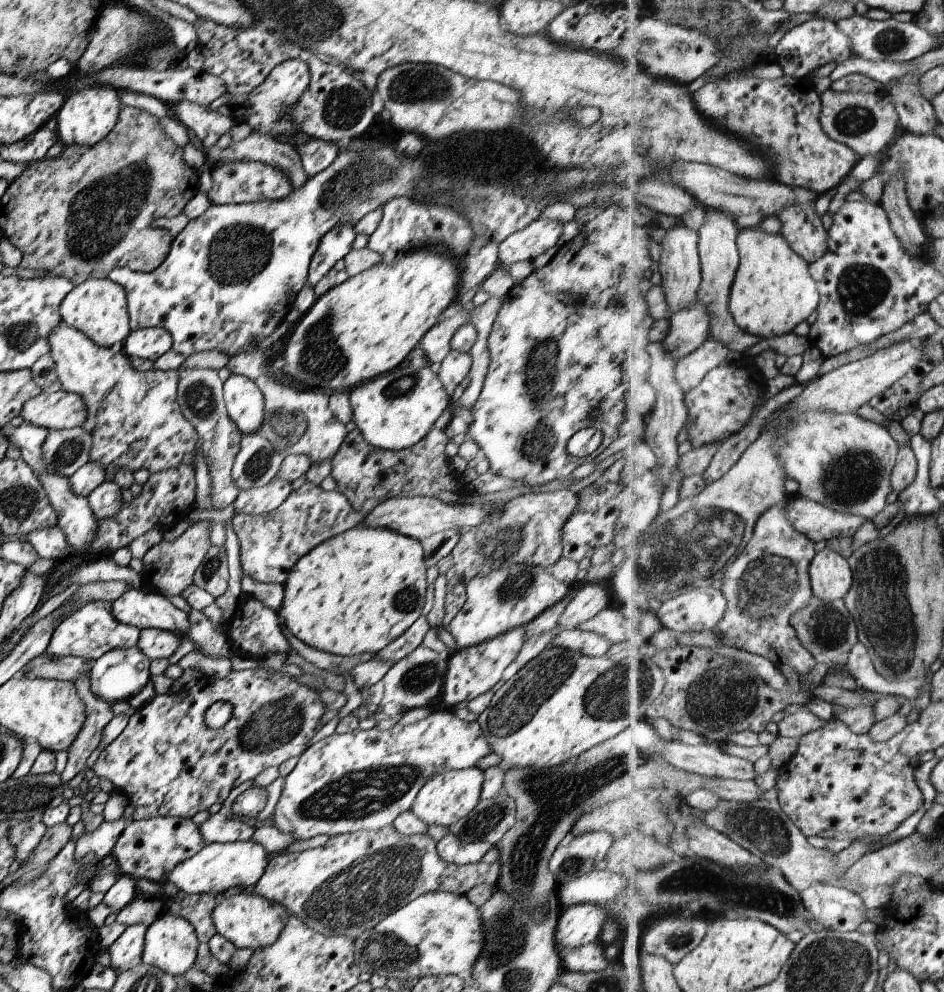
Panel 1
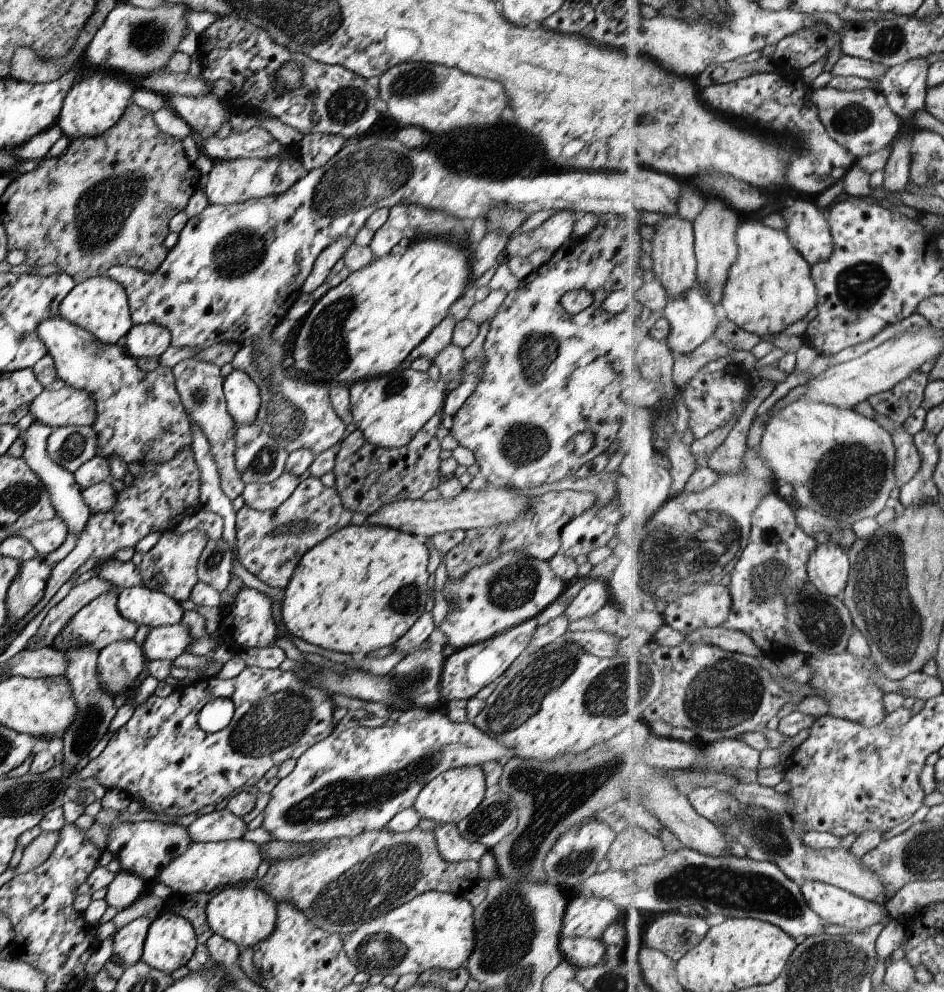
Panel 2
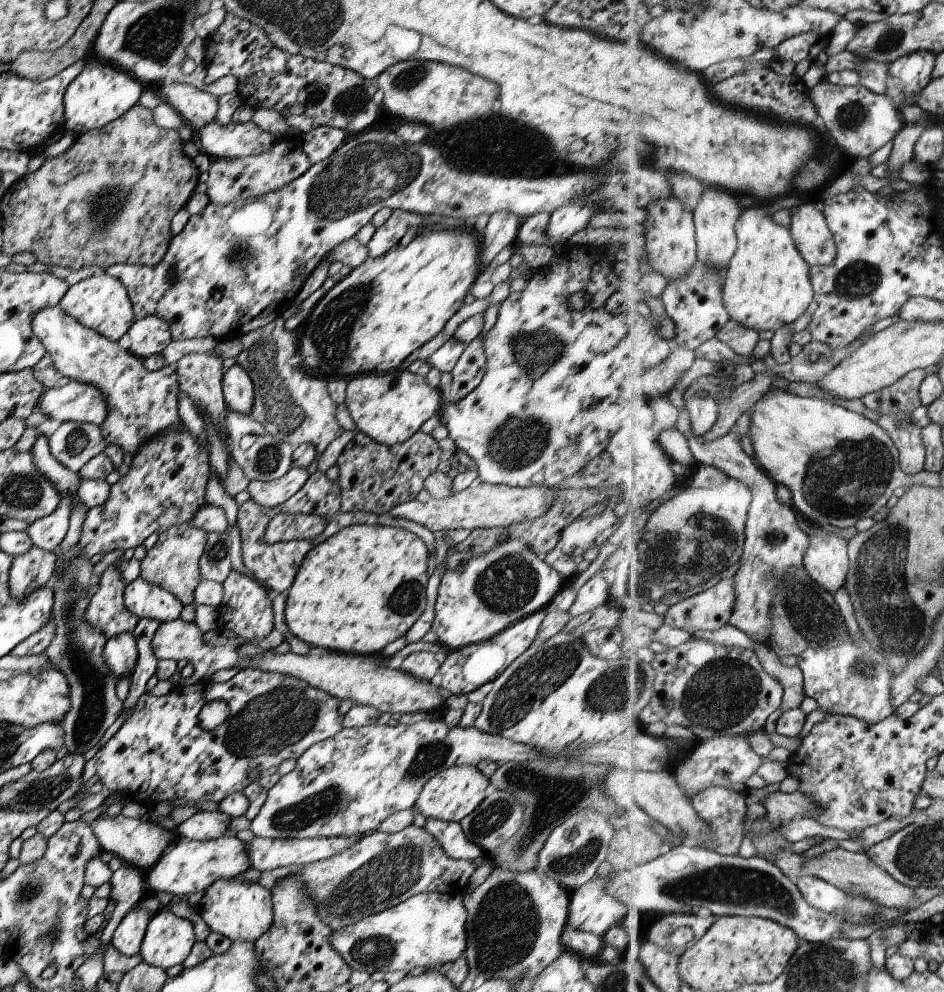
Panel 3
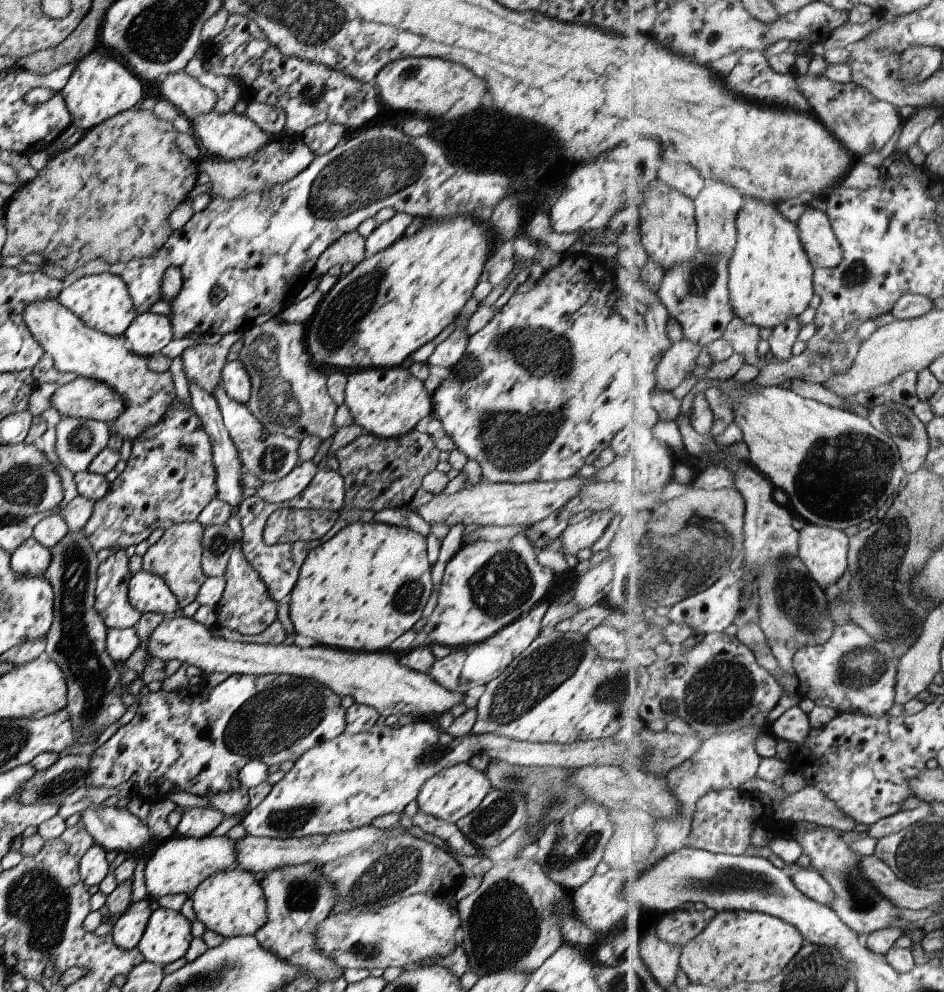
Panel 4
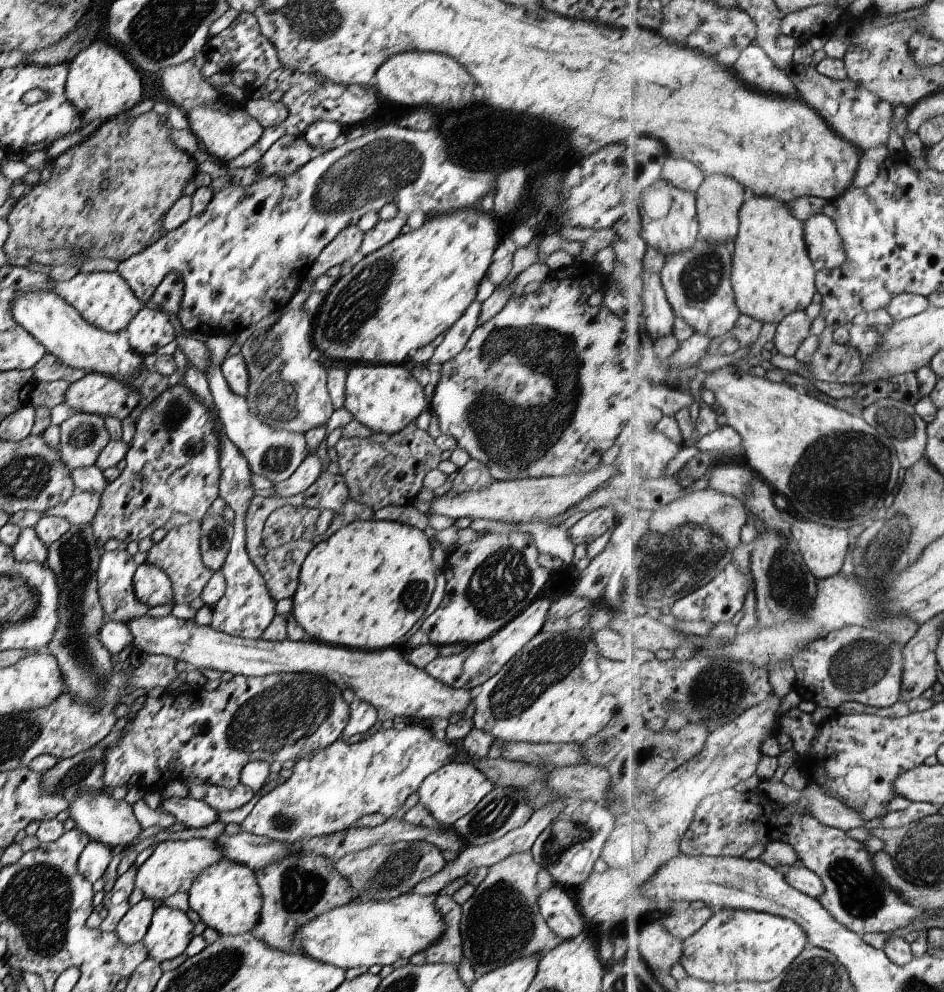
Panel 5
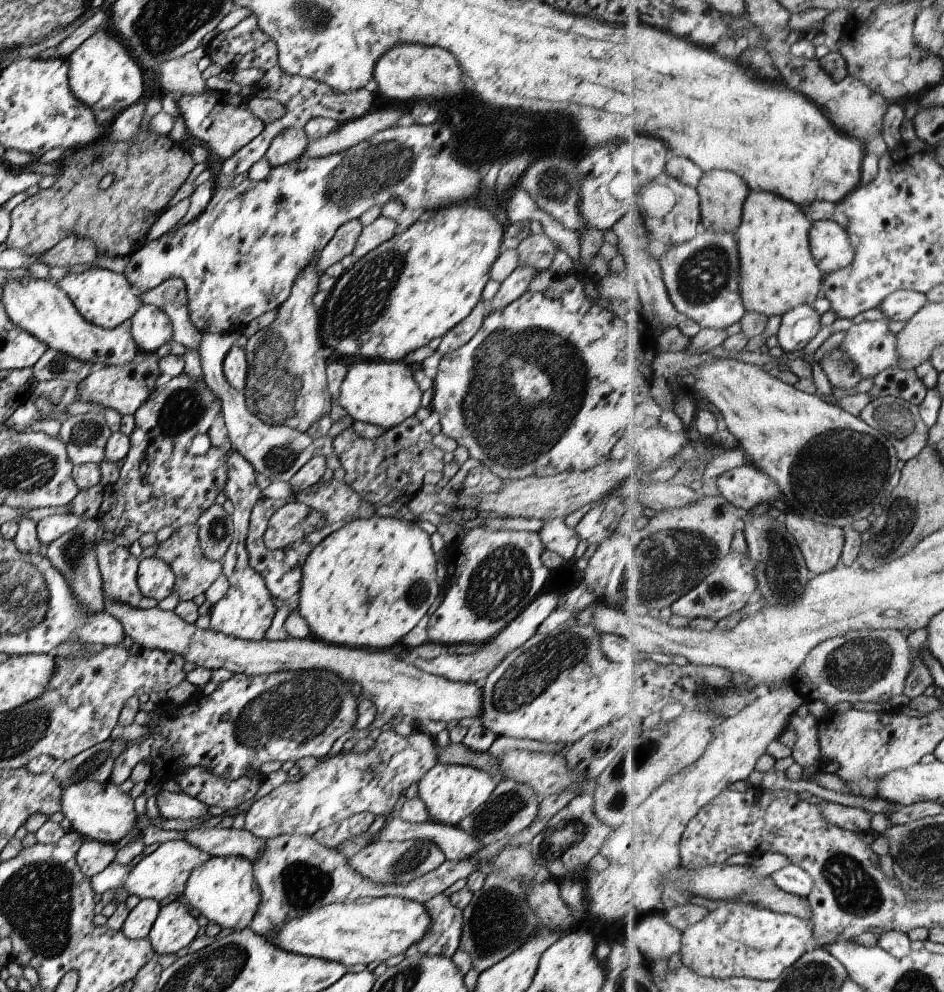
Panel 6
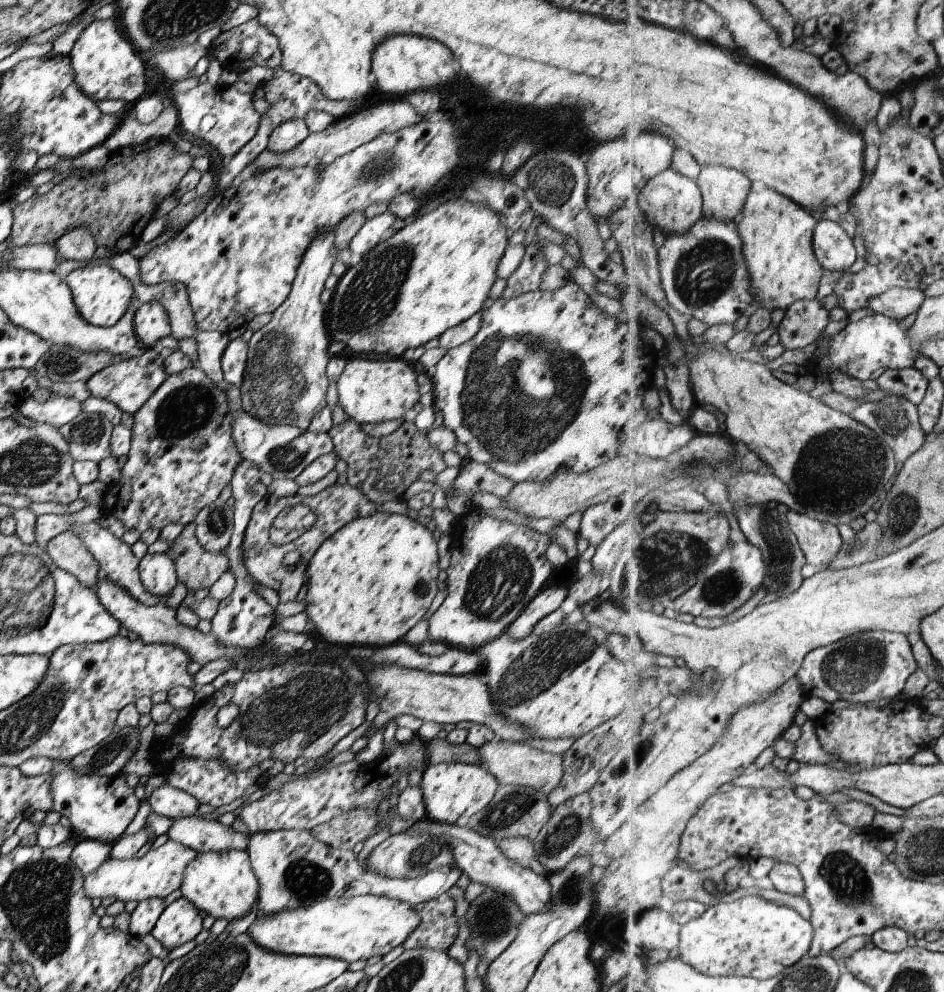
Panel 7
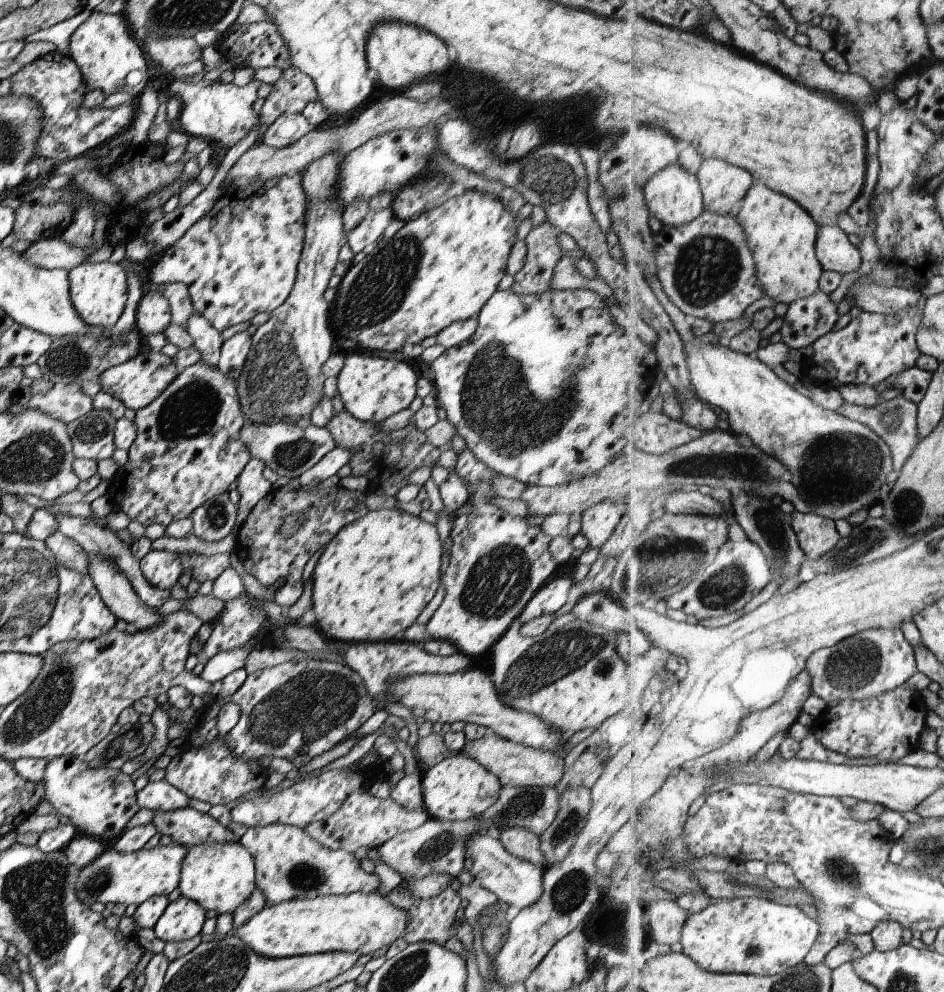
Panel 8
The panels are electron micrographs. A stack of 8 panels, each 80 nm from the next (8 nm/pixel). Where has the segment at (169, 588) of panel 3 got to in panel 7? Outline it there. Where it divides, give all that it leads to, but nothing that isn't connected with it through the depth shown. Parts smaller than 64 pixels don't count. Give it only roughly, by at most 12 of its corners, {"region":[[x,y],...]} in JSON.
{"region":[[193,522],[164,553],[187,591],[208,589],[228,570],[224,552],[201,548]]}

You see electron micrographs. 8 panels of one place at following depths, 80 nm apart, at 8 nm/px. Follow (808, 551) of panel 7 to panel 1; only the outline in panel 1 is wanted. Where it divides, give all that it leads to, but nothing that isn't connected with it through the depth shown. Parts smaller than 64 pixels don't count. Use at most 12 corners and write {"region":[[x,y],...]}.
{"region":[[824,548],[812,560],[814,596],[843,600],[854,570],[847,558]]}

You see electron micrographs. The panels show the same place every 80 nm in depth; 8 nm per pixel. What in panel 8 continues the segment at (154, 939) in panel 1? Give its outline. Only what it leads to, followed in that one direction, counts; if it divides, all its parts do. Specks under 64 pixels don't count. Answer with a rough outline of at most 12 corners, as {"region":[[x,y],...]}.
{"region":[[179,896],[167,903],[152,929],[163,942],[201,934],[208,915]]}

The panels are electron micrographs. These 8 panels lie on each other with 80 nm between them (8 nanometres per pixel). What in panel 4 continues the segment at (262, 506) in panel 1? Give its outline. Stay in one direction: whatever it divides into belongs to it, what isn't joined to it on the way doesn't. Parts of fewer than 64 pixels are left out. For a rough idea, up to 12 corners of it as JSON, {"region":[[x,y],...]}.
{"region":[[311,461],[283,478],[256,488],[263,502],[288,501],[303,492],[317,472]]}

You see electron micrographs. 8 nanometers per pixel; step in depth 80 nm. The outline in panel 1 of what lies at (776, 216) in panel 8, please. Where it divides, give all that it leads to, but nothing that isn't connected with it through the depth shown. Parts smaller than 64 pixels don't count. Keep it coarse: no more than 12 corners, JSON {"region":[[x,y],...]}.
{"region":[[781,234],[738,236],[730,296],[759,338],[793,332],[820,305],[818,282]]}

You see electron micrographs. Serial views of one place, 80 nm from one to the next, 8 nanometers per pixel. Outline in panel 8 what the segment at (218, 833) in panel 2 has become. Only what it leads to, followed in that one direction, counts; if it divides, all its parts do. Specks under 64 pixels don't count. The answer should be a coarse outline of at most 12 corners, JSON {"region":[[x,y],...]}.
{"region":[[165,779],[135,793],[140,808],[174,811],[189,798]]}

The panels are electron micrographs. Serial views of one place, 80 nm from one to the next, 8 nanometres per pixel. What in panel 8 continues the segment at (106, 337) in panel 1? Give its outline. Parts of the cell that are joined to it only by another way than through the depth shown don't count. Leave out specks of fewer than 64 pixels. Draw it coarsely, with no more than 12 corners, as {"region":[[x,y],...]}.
{"region":[[109,261],[68,270],[70,301],[94,329],[115,324],[125,271]]}

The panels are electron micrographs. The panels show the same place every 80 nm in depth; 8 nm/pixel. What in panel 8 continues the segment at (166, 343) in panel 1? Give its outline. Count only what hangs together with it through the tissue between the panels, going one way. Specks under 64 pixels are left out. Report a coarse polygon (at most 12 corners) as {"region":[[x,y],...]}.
{"region":[[155,288],[141,297],[134,316],[139,336],[170,324],[167,300]]}

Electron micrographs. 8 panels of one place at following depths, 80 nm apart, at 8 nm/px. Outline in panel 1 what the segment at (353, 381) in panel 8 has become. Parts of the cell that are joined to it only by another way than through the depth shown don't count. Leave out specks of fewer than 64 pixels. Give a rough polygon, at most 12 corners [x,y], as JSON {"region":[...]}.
{"region":[[399,366],[349,390],[365,442],[411,448],[449,405],[438,376]]}

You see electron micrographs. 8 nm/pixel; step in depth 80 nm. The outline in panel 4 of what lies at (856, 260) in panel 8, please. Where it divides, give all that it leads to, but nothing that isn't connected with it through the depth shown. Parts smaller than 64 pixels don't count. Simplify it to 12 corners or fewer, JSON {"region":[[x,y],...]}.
{"region":[[827,212],[796,222],[814,268],[835,268],[842,246]]}

